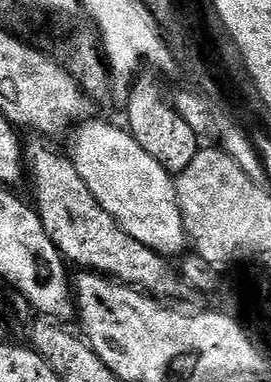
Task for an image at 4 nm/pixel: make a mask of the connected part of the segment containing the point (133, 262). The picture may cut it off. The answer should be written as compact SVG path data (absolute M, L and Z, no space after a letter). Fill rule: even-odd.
M31 138L25 144L25 172L35 191L33 207L38 212L49 234L49 242L57 246L64 261L76 264L76 269L109 276L120 284L130 284L160 302L171 302L174 296L185 292L185 281L178 271L170 268L168 261L149 246L137 242L93 198L89 186L72 166L66 155L59 156L52 141Z

